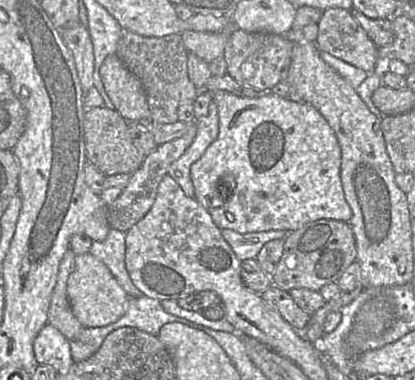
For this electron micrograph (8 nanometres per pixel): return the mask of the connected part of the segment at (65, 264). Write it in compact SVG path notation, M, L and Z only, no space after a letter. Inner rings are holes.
M68 248L60 262L58 278L48 311L48 323L57 328L70 341L78 340L86 328L74 315L67 295L67 281L74 266L75 257L74 252Z

